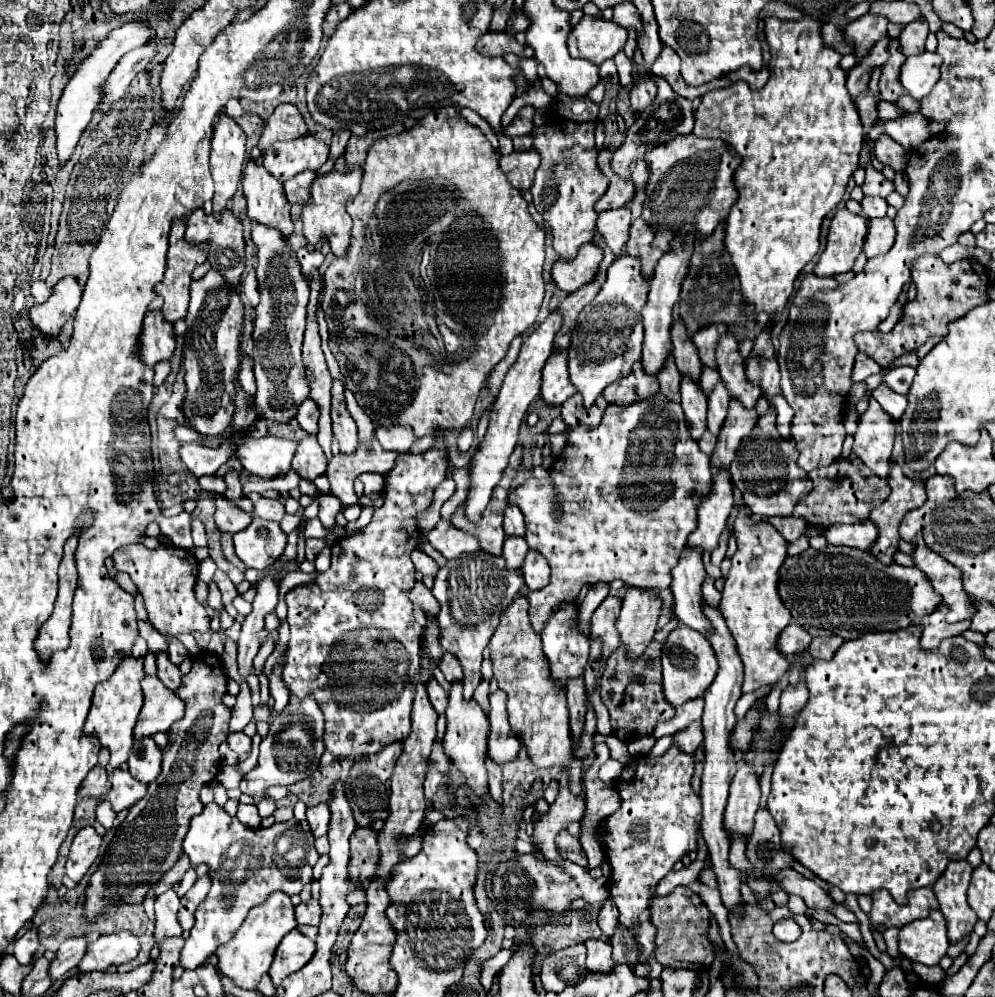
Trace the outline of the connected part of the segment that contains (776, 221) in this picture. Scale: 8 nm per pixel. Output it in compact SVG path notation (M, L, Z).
M803 15L797 21L767 17L765 35L771 45L771 77L765 87L753 91L745 81L735 81L725 89L709 91L695 111L693 133L719 137L743 157L741 167L735 171L739 199L727 217L725 249L731 253L731 261L739 273L743 307L753 305L755 313L765 311L771 319L777 319L793 293L797 275L819 251L819 231L825 215L837 207L847 181L859 167L863 125L855 101L845 87L847 73L839 65L841 53L825 45L817 15Z

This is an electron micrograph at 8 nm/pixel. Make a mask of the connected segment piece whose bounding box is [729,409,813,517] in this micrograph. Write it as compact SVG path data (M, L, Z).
M769 409L765 415L759 417L751 435L739 445L739 453L735 453L735 461L731 461L731 481L743 493L743 501L755 515L765 517L789 517L793 513L795 503L799 503L811 489L813 483L809 475L795 475L793 469L797 467L797 453L795 441L787 441L779 437L775 429L775 411Z

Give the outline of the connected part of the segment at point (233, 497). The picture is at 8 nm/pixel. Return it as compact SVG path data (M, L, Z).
M227 471L223 479L225 479L225 483L227 483L227 493L225 493L225 497L227 497L229 501L237 501L237 499L241 499L243 493L241 493L239 473L237 473L237 471Z

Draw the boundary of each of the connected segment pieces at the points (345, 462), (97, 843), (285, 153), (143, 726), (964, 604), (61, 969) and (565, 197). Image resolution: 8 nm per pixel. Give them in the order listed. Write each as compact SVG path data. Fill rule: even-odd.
M375 435L369 445L359 443L355 453L339 453L329 461L327 467L327 479L331 483L333 495L337 495L345 506L358 503L358 497L354 491L355 477L361 473L389 473L395 467L395 459L399 453L391 453L387 449L381 449L381 445L375 441Z
M93 827L81 829L71 845L71 853L65 865L67 877L71 877L75 883L83 879L83 875L89 871L89 867L95 863L99 857L99 847L101 847L101 837L95 833Z
M309 133L297 141L275 143L263 155L265 169L285 183L305 169L319 169L329 157L329 147Z
M147 675L141 681L141 687L145 693L145 705L135 725L135 739L153 737L161 731L167 733L167 729L183 717L183 701L179 701L179 697L159 681L159 677Z
M921 535L917 541L919 543L917 543L917 549L913 553L915 567L921 569L923 573L927 573L929 581L933 583L933 589L949 605L947 621L955 623L955 621L971 619L977 609L975 609L975 599L971 599L969 593L963 589L963 573L955 565L945 561L941 555L933 553L925 545Z
M85 935L63 941L61 949L57 953L57 959L51 961L51 965L49 965L49 973L51 973L53 981L61 979L69 969L77 967L79 961L83 959L83 953L87 953L87 939L85 939Z
M547 113L547 121L533 129L533 149L541 155L541 165L537 169L531 195L535 207L541 207L543 219L553 229L553 247L563 259L573 259L583 243L593 239L593 229L597 213L593 205L607 191L607 177L597 167L597 147L595 147L595 123L575 123L565 117L555 117Z

